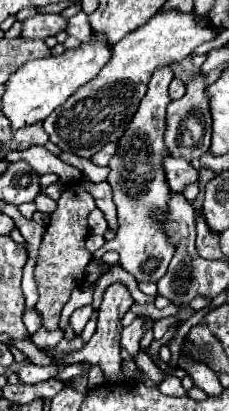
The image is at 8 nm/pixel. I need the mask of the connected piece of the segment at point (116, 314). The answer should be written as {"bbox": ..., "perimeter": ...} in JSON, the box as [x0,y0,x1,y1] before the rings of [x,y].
{"bbox":[60,283,134,383],"perimeter":[[[114,283],[106,289],[104,293],[104,299],[102,299],[102,305],[100,305],[100,315],[98,315],[98,329],[96,333],[92,335],[90,339],[90,345],[92,347],[82,347],[78,353],[72,353],[64,359],[60,359],[64,365],[70,365],[70,363],[80,363],[80,361],[86,361],[90,365],[98,365],[106,377],[106,383],[112,383],[112,381],[124,381],[126,375],[122,373],[122,357],[120,357],[120,347],[118,347],[118,339],[120,339],[120,331],[122,331],[122,315],[132,307],[134,299],[130,297],[128,289],[122,285],[122,283]]]}

